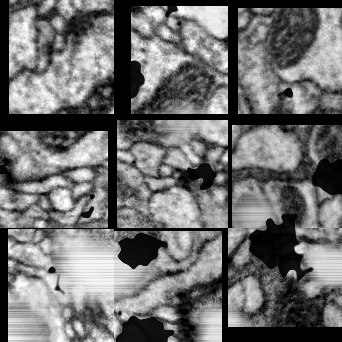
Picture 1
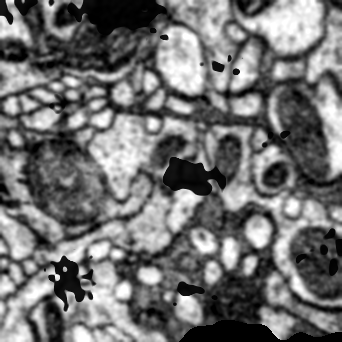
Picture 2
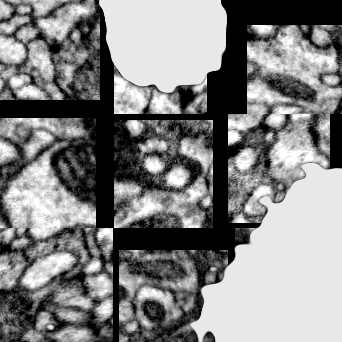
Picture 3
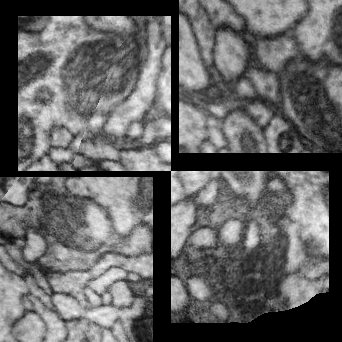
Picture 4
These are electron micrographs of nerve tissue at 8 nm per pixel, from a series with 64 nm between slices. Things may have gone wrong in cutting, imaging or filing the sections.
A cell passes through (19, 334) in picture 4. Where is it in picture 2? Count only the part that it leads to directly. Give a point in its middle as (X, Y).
(6, 287)

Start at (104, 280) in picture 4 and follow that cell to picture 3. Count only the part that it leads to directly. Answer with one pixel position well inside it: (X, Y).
(277, 118)

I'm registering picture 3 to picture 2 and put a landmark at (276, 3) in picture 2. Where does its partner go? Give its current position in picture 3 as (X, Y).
(68, 188)

